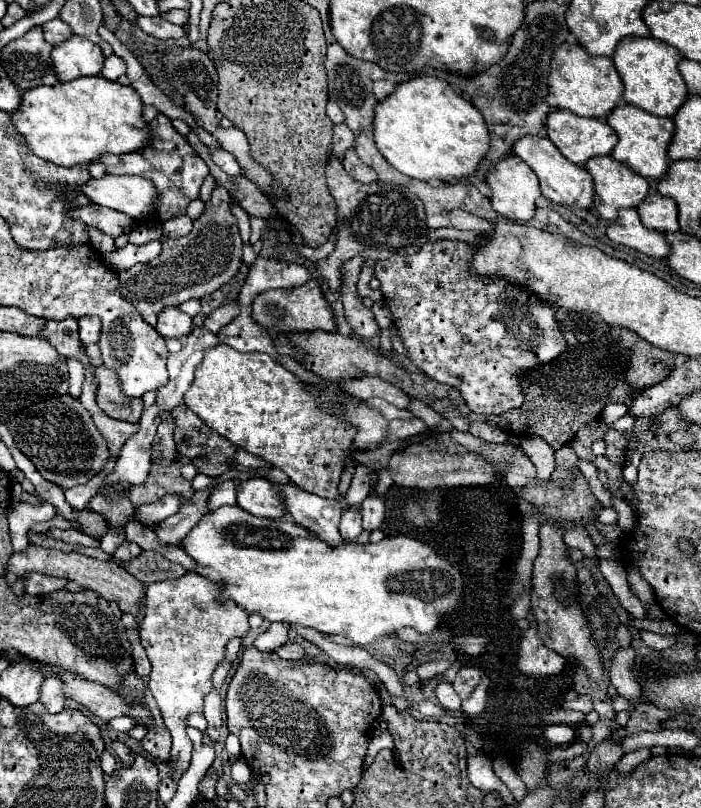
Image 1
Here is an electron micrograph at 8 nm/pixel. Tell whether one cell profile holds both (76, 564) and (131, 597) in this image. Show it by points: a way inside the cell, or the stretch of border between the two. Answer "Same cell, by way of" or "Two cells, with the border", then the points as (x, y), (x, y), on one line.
Same cell, by way of (106, 585), (124, 594)

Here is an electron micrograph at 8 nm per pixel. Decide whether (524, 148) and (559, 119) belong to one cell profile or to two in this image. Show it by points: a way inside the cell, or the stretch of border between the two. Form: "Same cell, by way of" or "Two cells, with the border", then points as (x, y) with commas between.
Two cells, with the border (543, 135), (546, 135), (569, 161), (572, 161), (575, 165), (584, 166)

